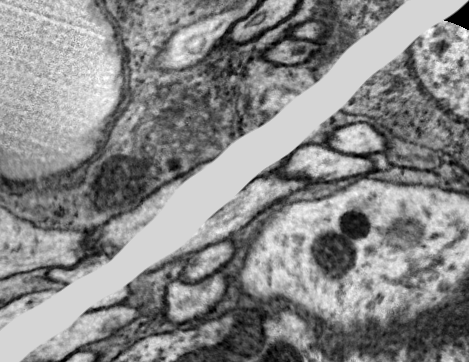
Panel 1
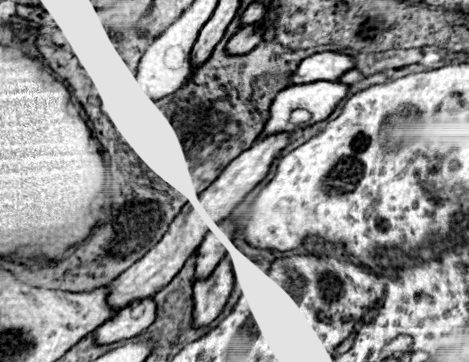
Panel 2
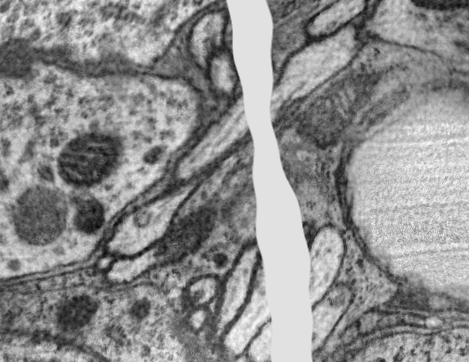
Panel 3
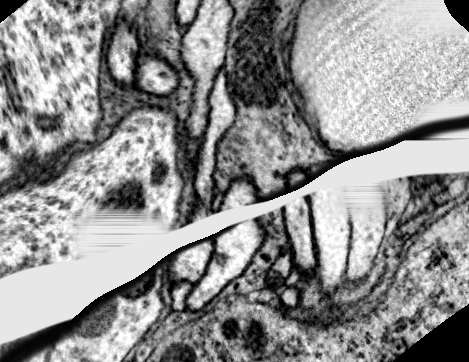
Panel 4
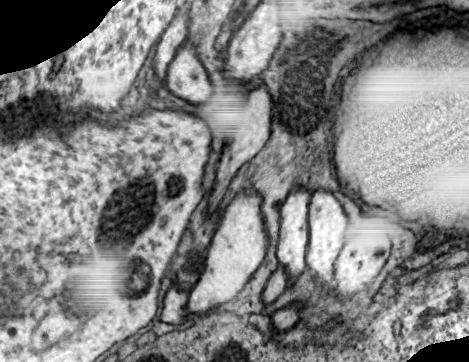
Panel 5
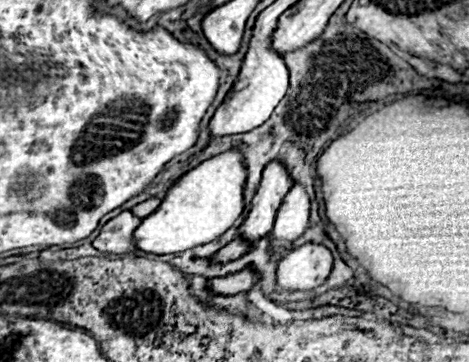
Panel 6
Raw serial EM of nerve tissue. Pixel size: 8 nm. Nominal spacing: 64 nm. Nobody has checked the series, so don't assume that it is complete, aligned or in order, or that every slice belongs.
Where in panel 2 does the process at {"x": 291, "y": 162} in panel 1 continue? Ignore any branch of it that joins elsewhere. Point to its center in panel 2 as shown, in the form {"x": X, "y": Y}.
{"x": 316, "y": 98}

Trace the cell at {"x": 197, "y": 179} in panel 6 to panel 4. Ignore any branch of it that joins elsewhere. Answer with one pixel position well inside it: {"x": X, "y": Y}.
{"x": 241, "y": 235}

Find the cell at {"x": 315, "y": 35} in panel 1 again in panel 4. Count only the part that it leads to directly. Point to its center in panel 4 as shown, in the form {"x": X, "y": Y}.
{"x": 290, "y": 298}

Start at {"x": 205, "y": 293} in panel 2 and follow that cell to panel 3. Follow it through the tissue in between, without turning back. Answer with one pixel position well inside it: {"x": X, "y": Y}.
{"x": 208, "y": 35}

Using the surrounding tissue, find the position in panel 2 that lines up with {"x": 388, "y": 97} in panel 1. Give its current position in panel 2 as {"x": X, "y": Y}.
{"x": 343, "y": 14}

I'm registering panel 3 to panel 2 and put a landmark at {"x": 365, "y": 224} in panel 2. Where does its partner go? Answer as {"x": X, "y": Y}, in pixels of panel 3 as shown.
{"x": 52, "y": 111}

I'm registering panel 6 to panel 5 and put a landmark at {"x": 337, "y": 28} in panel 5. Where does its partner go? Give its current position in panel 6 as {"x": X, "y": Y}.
{"x": 376, "y": 57}

